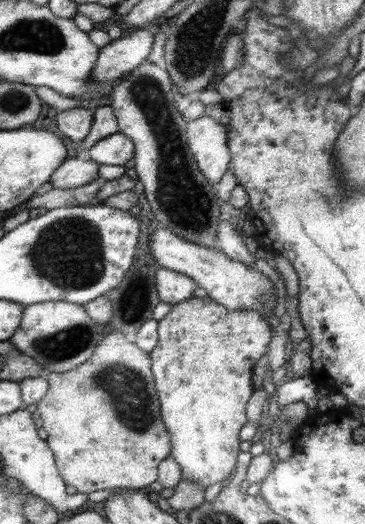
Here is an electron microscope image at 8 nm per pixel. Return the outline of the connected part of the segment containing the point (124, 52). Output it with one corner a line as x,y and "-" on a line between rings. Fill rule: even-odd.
142,28
130,36
113,40
99,50
97,61
91,71
95,84
116,84
121,77
147,61
154,41
151,32

